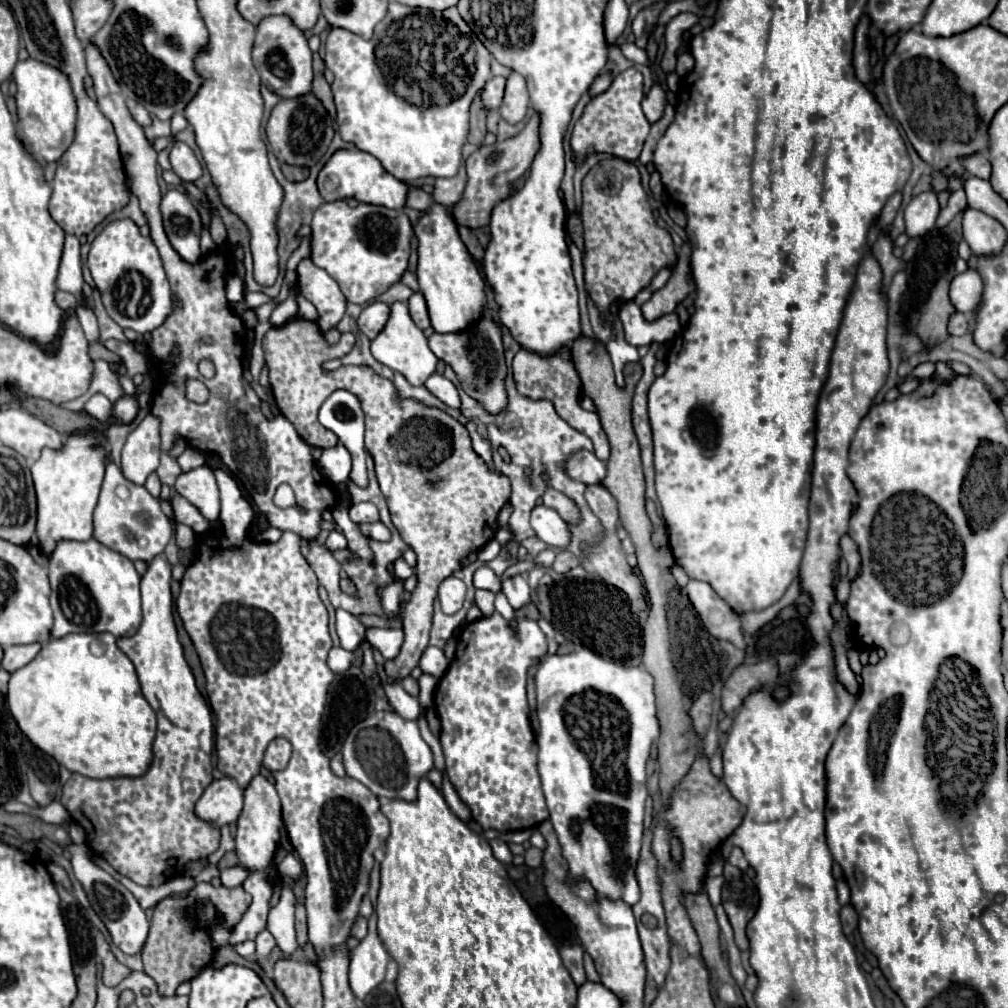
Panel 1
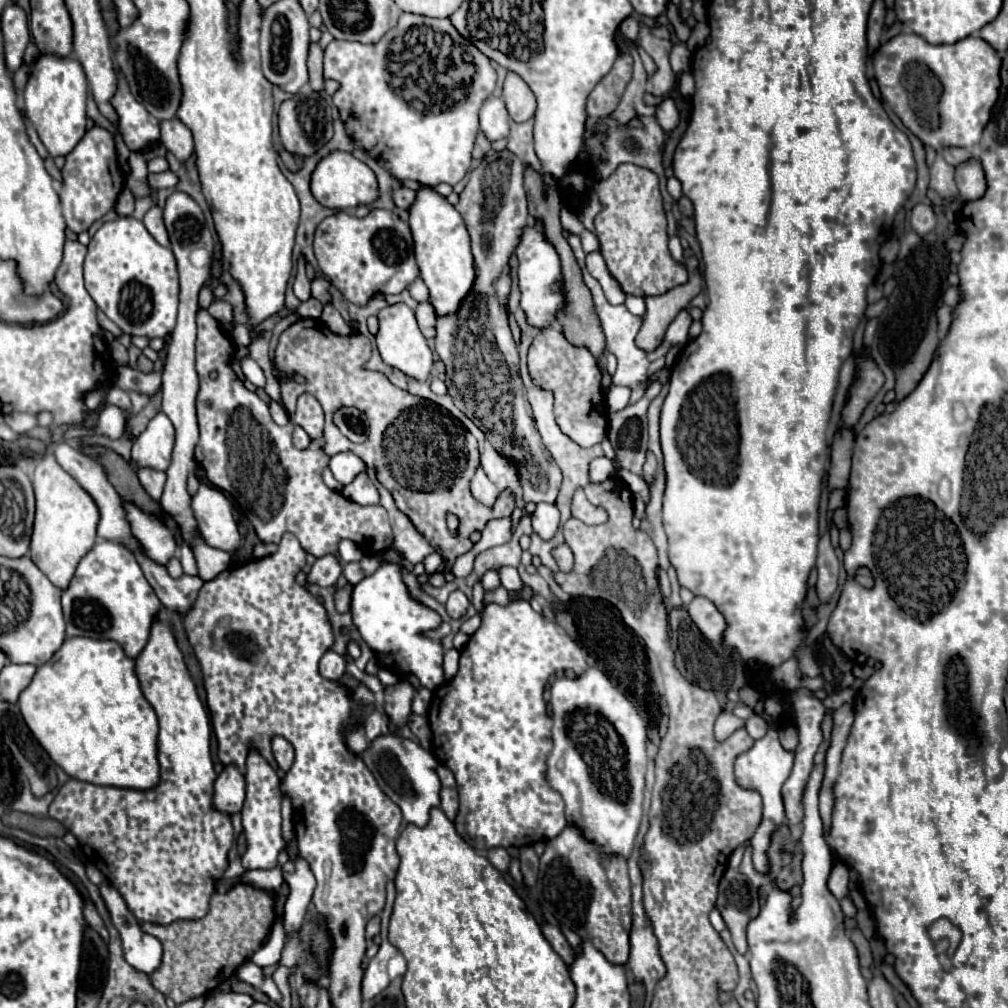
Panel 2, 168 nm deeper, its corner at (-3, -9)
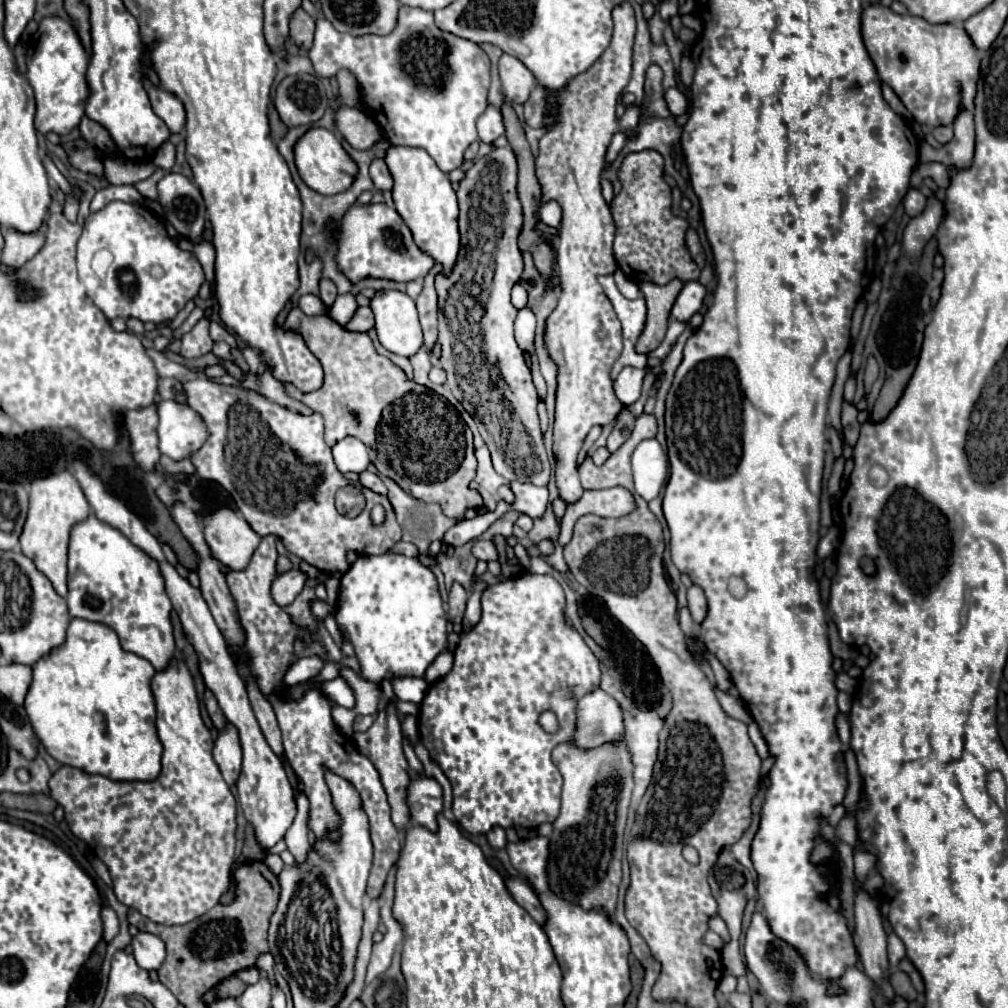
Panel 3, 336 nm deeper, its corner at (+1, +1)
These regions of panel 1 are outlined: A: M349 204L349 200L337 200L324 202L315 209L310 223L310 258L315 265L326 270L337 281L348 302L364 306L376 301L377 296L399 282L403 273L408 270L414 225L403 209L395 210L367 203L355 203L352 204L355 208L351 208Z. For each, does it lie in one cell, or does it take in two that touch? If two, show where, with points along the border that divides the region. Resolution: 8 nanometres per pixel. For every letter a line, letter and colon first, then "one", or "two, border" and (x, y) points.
A: one

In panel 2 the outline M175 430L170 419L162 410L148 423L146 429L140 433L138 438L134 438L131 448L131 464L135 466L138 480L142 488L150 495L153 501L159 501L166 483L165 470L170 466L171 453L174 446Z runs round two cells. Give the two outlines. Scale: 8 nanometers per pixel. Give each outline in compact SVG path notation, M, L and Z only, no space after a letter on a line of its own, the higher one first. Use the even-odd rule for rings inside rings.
M162 410L158 411L140 436L134 438L131 464L136 469L165 471L170 466L174 440L174 426Z
M141 468L136 469L138 480L142 484L142 488L150 495L153 501L159 501L166 483L165 471L157 471L154 469Z

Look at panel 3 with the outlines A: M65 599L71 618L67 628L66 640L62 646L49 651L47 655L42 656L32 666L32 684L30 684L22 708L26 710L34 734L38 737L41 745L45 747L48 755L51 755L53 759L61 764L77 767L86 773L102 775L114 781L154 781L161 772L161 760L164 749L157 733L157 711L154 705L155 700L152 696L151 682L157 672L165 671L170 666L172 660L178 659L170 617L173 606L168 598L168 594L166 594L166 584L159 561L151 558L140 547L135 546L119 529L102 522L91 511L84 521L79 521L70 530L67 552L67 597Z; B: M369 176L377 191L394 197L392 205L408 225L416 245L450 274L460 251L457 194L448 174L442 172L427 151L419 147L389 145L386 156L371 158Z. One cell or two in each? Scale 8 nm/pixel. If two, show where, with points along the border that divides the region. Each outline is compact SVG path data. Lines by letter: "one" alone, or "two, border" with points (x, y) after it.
A: two, border (71, 618), (78, 617), (103, 622), (114, 631), (122, 647), (143, 656), (156, 672)
B: two, border (383, 157), (393, 181), (389, 194)

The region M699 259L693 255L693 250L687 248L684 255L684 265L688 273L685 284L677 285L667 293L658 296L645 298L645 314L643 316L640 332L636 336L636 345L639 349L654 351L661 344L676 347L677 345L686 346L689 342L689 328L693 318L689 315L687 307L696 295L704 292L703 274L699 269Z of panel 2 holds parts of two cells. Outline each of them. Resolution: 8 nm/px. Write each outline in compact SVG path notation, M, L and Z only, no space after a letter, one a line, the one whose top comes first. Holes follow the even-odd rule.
M687 248L683 261L688 273L686 283L677 285L662 295L645 298L645 314L635 339L639 349L649 353L663 344L666 329L676 315L687 310L696 295L704 292L703 274L700 272L698 260L693 255L693 250Z
M687 310L680 311L666 329L663 344L668 344L668 346L672 347L676 347L677 345L686 346L687 342L689 342L688 329L693 322L692 319Z

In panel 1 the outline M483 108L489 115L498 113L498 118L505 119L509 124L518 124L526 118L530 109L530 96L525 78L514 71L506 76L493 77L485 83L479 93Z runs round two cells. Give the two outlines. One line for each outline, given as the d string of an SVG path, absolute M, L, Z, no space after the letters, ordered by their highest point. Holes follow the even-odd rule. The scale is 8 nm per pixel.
M507 72L504 98L498 118L505 119L509 124L518 124L526 118L530 108L530 96L525 78L517 72Z
M497 73L493 74L493 77L485 83L482 91L479 95L483 103L483 108L487 110L489 115L499 113L499 108L504 98L504 91L506 85L506 76L497 76Z

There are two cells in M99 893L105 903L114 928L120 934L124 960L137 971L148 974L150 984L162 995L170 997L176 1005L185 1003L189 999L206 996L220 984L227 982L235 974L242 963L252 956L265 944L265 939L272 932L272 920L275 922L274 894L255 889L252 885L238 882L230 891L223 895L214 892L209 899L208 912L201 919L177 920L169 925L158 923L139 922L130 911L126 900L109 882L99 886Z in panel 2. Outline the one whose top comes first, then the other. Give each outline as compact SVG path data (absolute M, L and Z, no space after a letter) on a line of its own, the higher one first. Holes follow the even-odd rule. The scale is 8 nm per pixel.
M101 883L99 893L110 913L114 928L120 934L124 960L137 971L150 975L161 963L163 950L160 940L142 931L141 922L111 883Z
M238 882L230 891L223 895L214 892L209 899L208 912L201 919L177 920L169 925L158 923L141 922L142 931L154 935L162 944L161 963L153 973L148 975L150 984L162 995L170 997L176 1005L185 1003L189 999L206 996L213 989L219 988L220 984L227 982L228 978L235 974L242 963L252 956L265 944L265 939L272 932L270 927L272 920L275 922L274 894L255 889L252 885Z

